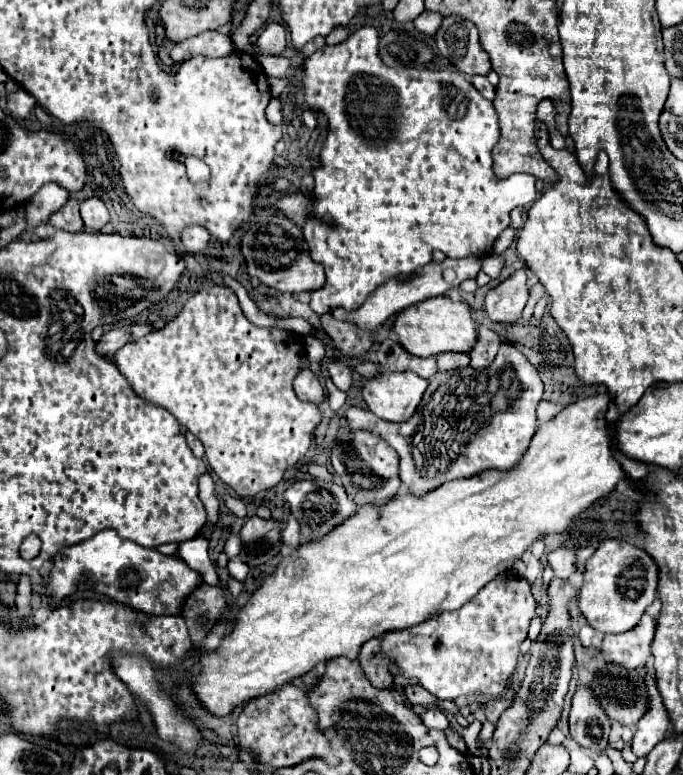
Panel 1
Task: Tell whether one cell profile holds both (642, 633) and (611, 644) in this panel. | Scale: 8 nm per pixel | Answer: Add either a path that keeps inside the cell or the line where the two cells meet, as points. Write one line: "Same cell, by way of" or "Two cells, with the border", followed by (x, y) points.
Same cell, by way of (628, 645)

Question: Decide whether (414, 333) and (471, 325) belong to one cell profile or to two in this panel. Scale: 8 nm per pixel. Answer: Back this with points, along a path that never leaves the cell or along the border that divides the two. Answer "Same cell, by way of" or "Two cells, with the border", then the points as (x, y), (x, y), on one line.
Same cell, by way of (444, 332)

